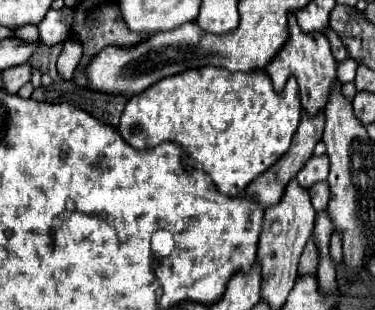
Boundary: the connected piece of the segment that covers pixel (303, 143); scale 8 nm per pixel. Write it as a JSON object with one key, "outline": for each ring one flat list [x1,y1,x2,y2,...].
{"outline":[[323,110,317,112,315,116,309,116,307,112,303,112,301,124,293,136,291,148,267,172,263,172,261,178,255,178,247,186,245,194,255,196,263,204,263,208,269,208,271,204,275,204,275,200,283,196,283,188,287,186,287,180,295,178,299,168,303,168,303,164,311,158,315,144,323,136,323,124,325,124]]}

